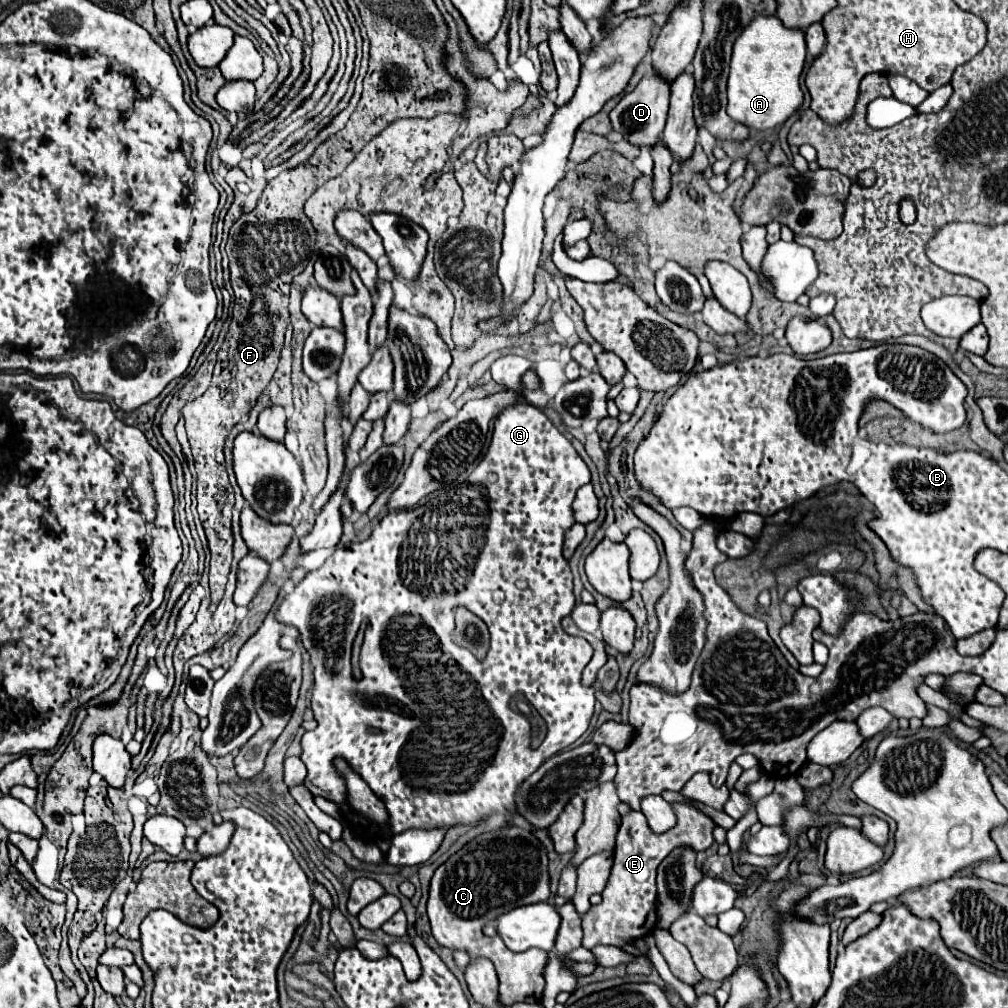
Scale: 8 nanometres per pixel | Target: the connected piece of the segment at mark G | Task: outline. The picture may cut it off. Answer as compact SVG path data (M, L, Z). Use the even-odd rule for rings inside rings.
M521 401L517 405L511 405L511 407L503 409L497 415L491 445L489 445L485 457L481 459L481 463L471 471L471 475L457 489L453 489L453 491L449 489L449 491L431 495L427 503L423 503L415 509L391 511L389 515L383 517L383 521L379 525L373 527L373 533L369 535L369 539L365 539L361 543L351 543L349 547L339 545L335 549L335 553L323 563L321 569L307 573L305 579L293 589L293 593L289 593L283 599L283 603L279 605L275 617L277 617L277 621L287 623L287 625L291 625L299 631L299 641L307 649L307 653L311 655L311 667L313 667L311 711L313 711L313 717L317 721L317 729L307 731L301 739L301 747L303 747L301 761L307 765L305 787L315 797L323 797L323 799L329 799L335 805L339 805L339 811L343 813L347 823L351 823L351 809L347 805L349 801L347 801L347 793L343 789L343 775L333 765L333 761L337 757L345 759L351 765L351 769L355 773L359 773L367 781L367 785L373 789L373 793L385 803L385 809L389 813L387 827L389 827L391 835L397 835L397 833L403 833L407 829L455 827L455 825L461 825L461 823L475 823L481 817L489 817L493 813L515 813L515 791L517 791L519 783L523 783L523 779L527 779L527 775L537 771L545 759L549 759L555 753L559 753L561 749L569 747L571 743L575 743L587 731L589 721L593 717L595 689L585 687L581 683L581 675L583 675L583 669L587 667L587 663L591 661L593 647L585 639L571 637L561 629L561 619L571 615L571 611L575 607L573 573L569 569L569 563L563 559L561 549L563 549L565 531L575 523L571 519L571 503L575 499L575 493L577 493L579 487L583 487L589 481L591 481L591 473L589 473L585 461L579 457L579 453L569 443L569 439L557 431L557 427L547 419L547 415L543 411L539 411L537 407L531 407L525 401ZM519 581L525 581L527 585L519 587L517 585ZM457 605L469 607L469 611L475 613L479 619L483 619L485 625L489 627L491 645L489 645L487 657L483 661L477 661L473 655L469 655L469 651L465 651L461 647L453 647L453 641L451 641L451 631L453 631L453 625L455 625L453 609ZM355 615L369 617L369 627L367 627L365 643L363 643L363 649L361 649L363 679L353 683L351 673L347 673L347 671L341 673L343 671L341 667L347 667L345 663L341 663L341 665L335 663L335 667L339 667L339 669L335 669L337 673L335 671L325 673L325 669L327 669L325 665L327 665L327 641L329 641L327 631L331 631L331 629L333 631L355 631ZM515 693L524 695L526 701L529 704L531 703L547 723L547 737L541 743L541 747L537 747L537 749L531 749L531 725L529 725L529 721L521 713L511 711L511 707L509 707L509 701Z

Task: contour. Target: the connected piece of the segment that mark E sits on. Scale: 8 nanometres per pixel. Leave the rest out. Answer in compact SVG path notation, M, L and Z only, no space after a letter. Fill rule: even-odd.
M672 803L677 815L677 825L663 833L655 835L647 827L647 819L639 811L629 811L622 816L621 828L616 835L615 853L613 853L613 867L607 879L607 885L601 893L601 903L593 905L583 917L583 947L593 949L595 945L615 945L623 947L629 939L641 939L653 933L657 925L657 887L655 887L655 871L661 861L675 849L675 847L690 847L695 851L704 851L713 844L711 831L715 823L697 811L689 804Z

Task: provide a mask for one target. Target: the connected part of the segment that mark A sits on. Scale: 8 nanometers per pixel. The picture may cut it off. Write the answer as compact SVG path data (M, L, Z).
M757 15L733 43L727 83L729 117L757 131L785 123L803 103L799 77L805 65L805 55L805 31L787 29L775 15Z

